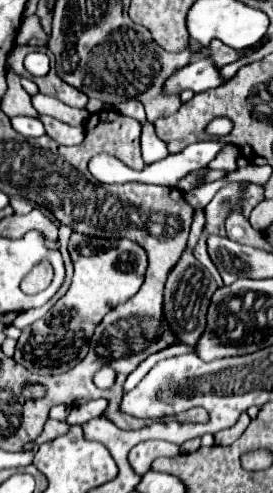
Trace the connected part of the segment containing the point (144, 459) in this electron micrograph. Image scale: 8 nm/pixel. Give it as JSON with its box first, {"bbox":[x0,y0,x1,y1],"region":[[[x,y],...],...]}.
{"bbox":[129,440,179,476],"region":[[[147,440],[147,442],[141,442],[137,446],[131,448],[129,452],[129,464],[135,468],[135,472],[139,476],[143,476],[151,462],[159,456],[177,456],[179,454],[179,446],[171,444],[171,442],[163,442],[163,440]]]}

